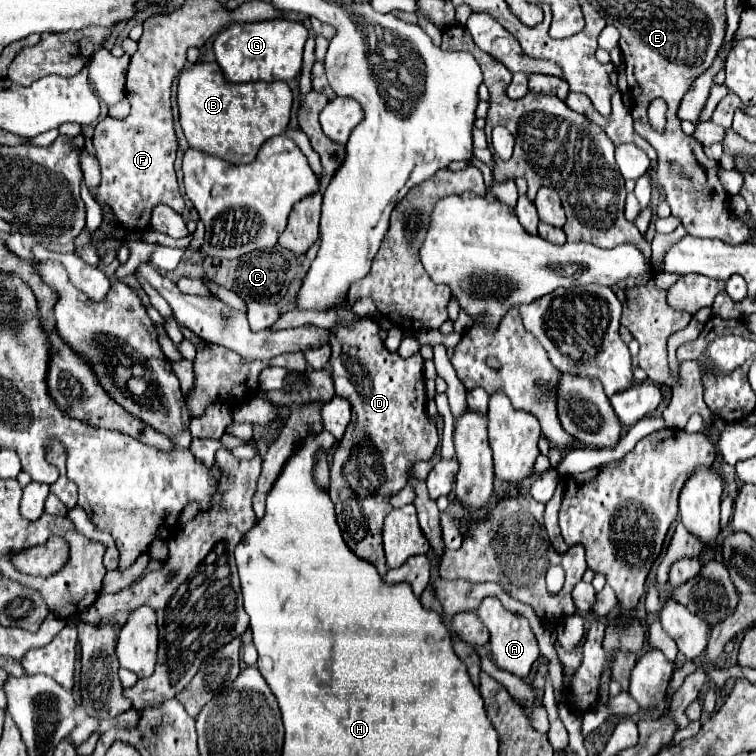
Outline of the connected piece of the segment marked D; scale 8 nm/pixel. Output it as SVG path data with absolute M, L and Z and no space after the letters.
M360 318L358 324L352 328L334 326L334 330L338 330L338 338L330 342L330 372L336 394L352 404L352 420L346 428L344 438L338 442L338 448L332 458L330 498L334 498L336 518L338 526L342 528L344 542L356 556L372 562L384 576L386 560L382 548L382 522L386 514L394 510L394 506L390 504L390 496L398 494L408 484L410 466L418 460L430 460L438 444L436 426L426 414L426 388L422 374L424 360L422 356L402 358L398 352L390 352L378 336L378 324L372 318Z

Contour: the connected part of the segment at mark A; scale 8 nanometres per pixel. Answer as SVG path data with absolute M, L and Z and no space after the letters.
M484 598L480 608L476 610L478 618L484 622L484 626L490 630L490 652L494 656L494 662L498 668L508 670L520 678L528 676L532 664L536 662L536 658L540 656L538 652L538 642L526 622L526 618L508 612L498 598Z

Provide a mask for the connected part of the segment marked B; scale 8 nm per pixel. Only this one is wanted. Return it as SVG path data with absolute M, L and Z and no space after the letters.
M200 62L180 74L176 100L180 126L192 148L232 164L248 164L254 162L260 146L268 138L286 130L294 96L286 82L230 84L222 78L216 62Z

